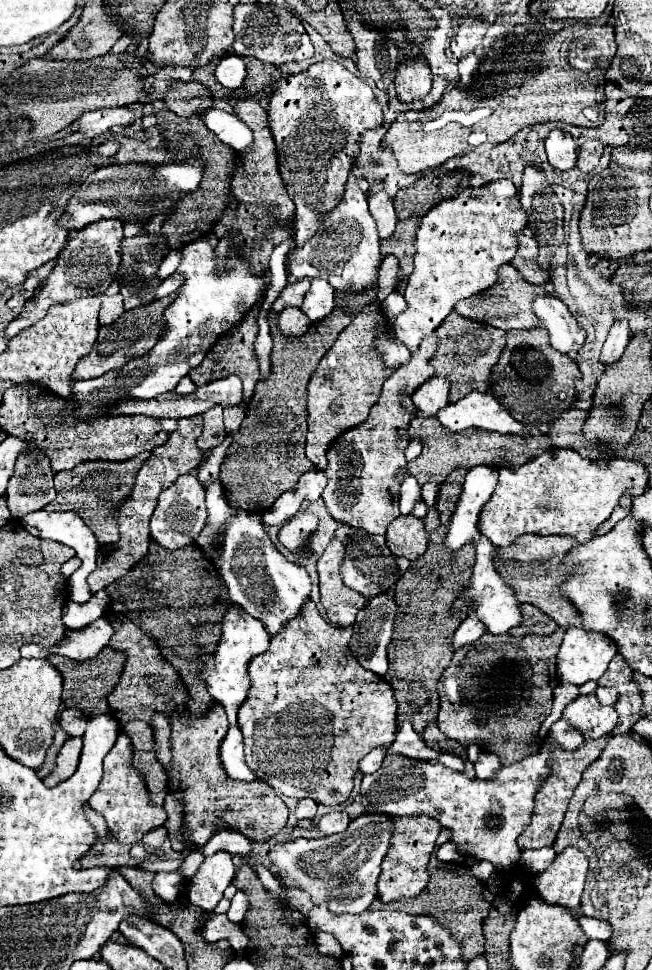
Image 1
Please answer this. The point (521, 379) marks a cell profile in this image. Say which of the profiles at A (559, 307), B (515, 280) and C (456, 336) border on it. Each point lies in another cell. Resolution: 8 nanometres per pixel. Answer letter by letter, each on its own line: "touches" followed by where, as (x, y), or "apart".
A: touches (554, 347)
B: touches (524, 329)
C: touches (497, 360)

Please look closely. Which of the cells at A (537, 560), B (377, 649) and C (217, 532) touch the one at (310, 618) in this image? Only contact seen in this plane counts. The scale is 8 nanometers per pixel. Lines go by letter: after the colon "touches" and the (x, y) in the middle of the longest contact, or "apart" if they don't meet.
A: apart
B: touches (357, 659)
C: touches (291, 619)

